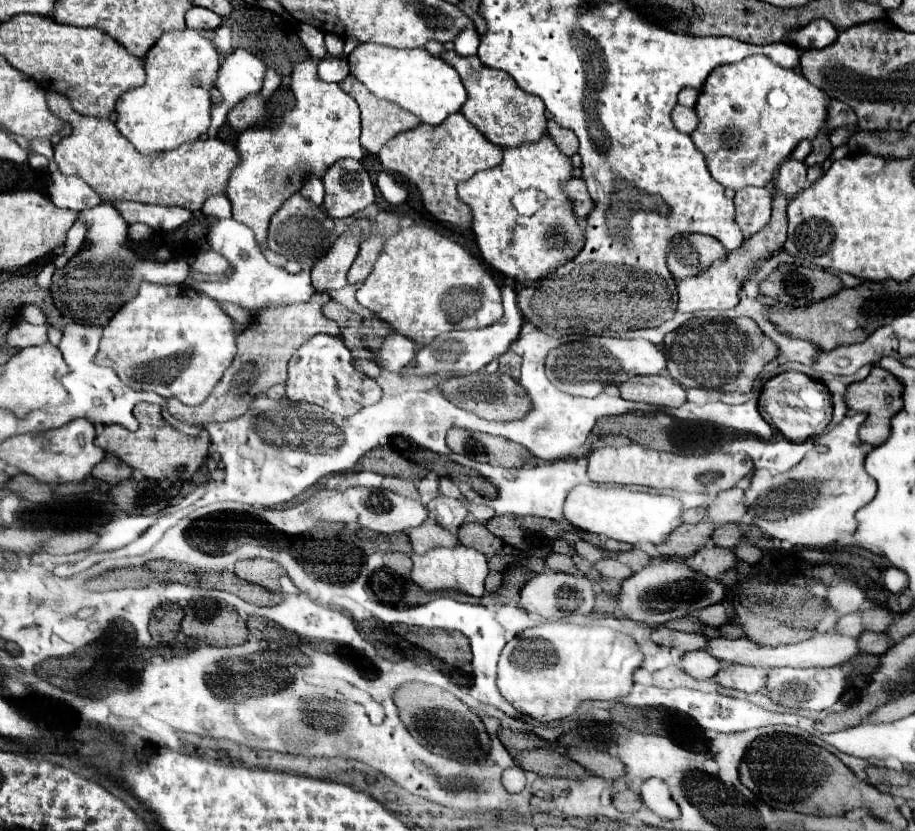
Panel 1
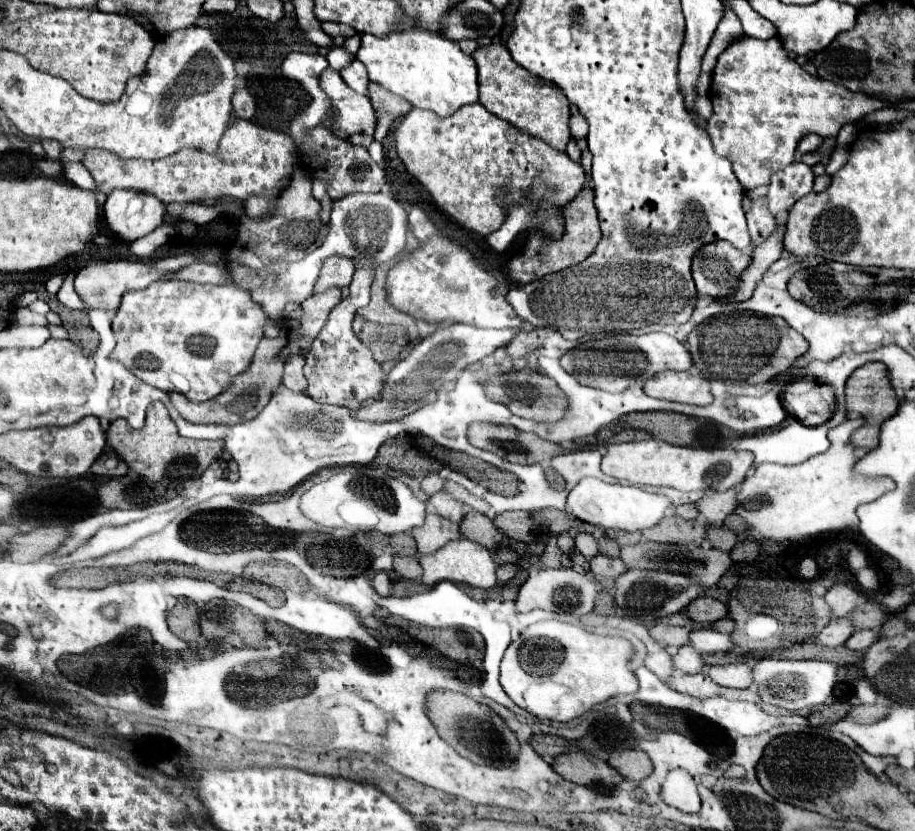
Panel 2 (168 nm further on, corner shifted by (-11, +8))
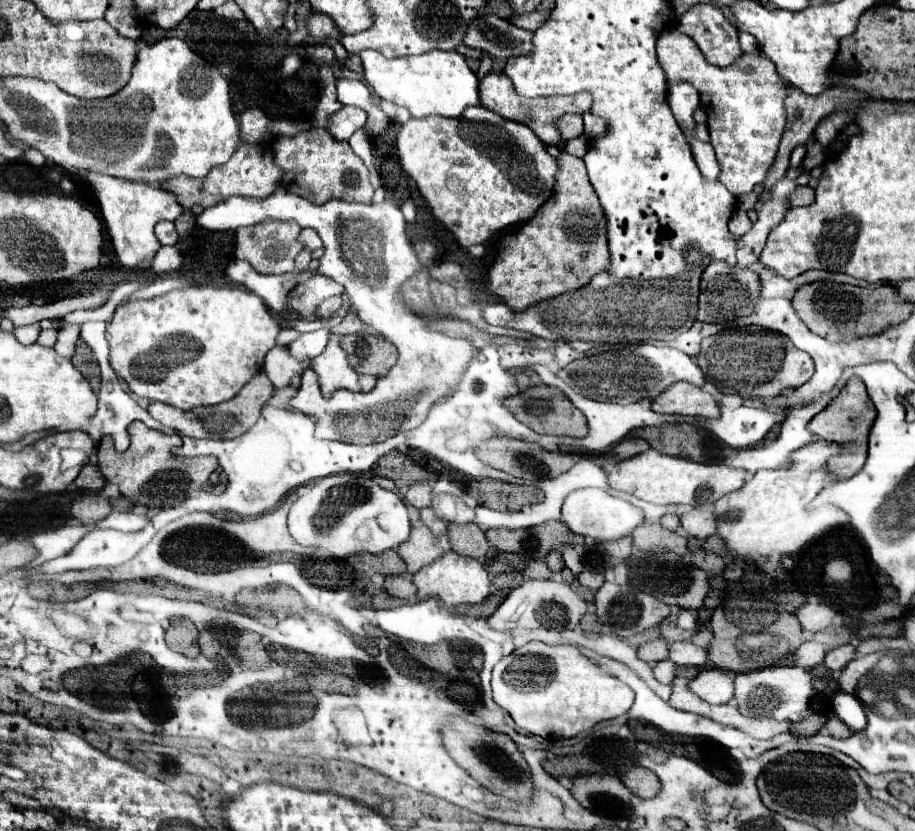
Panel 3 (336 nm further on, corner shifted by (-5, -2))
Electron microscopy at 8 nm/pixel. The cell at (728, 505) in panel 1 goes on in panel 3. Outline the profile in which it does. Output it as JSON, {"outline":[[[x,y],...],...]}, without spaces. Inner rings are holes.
{"outline":[[[696,506],[690,512],[686,512],[682,518],[682,530],[694,538],[706,540],[708,536],[712,536],[716,532],[716,524],[714,524],[714,514],[704,508],[704,506]]]}

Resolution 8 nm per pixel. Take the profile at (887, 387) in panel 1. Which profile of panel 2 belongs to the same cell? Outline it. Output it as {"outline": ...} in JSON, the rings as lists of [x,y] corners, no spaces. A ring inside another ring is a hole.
{"outline":[[[868,362],[850,374],[850,378],[846,380],[846,414],[864,418],[864,424],[852,434],[852,446],[854,448],[874,450],[878,446],[880,424],[886,418],[890,418],[890,414],[896,414],[896,410],[898,410],[898,398],[890,386],[888,370],[884,364]]]}

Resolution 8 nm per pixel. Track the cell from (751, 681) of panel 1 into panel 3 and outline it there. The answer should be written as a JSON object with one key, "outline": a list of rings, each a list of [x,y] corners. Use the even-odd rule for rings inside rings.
{"outline":[[[702,670],[688,686],[694,694],[710,704],[726,704],[734,698],[734,672],[726,670]]]}

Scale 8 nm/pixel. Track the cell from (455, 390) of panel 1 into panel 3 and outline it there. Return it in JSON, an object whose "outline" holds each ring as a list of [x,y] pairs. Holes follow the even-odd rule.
{"outline":[[[534,386],[526,388],[524,392],[510,396],[504,400],[504,406],[528,428],[538,434],[556,434],[556,436],[572,436],[584,438],[586,436],[586,418],[584,414],[558,390],[552,386]]]}

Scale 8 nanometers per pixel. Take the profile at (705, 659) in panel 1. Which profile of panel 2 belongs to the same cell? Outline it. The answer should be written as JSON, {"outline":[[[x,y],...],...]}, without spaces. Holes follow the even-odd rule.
{"outline":[[[682,646],[678,648],[678,652],[672,656],[672,662],[678,670],[682,672],[688,672],[688,674],[694,674],[694,672],[702,672],[704,668],[704,662],[702,662],[702,656],[696,654],[696,650],[692,650],[692,646]]]}

